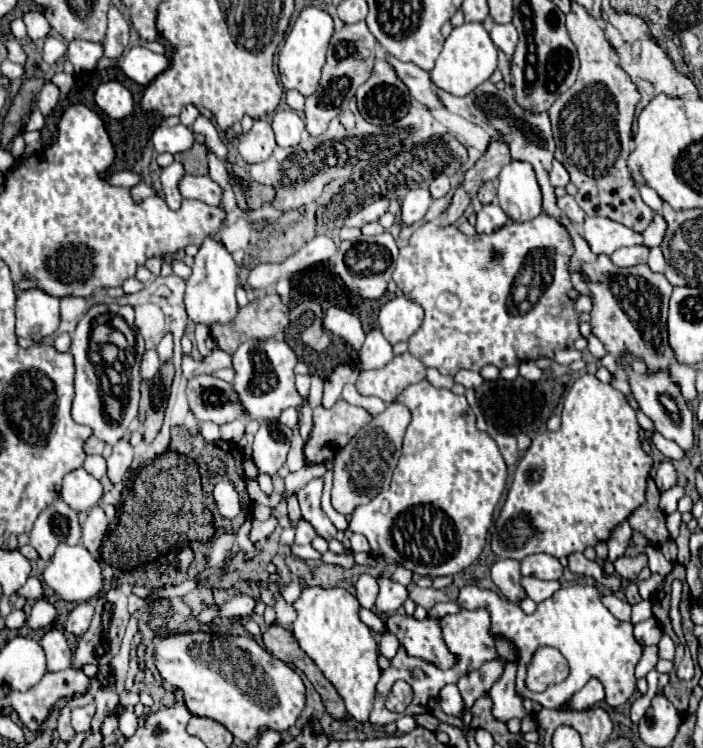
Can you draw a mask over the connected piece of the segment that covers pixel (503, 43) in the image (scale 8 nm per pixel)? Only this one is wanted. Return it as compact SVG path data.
M494 22L492 30L490 30L490 38L508 58L512 58L516 42L518 42L518 32L512 24L496 24Z

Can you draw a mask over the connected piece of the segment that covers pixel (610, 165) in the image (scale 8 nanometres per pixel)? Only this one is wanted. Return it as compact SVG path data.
M570 2L566 28L578 48L580 72L574 86L548 110L556 140L556 160L568 170L572 184L578 188L576 202L588 216L604 216L636 232L644 232L654 212L642 202L626 166L632 148L630 128L640 94L618 66L614 48L606 40L600 22L584 6Z

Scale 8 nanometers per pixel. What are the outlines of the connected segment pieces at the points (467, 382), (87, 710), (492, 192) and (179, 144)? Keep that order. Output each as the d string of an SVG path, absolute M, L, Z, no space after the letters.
M460 370L460 372L454 376L454 380L456 380L458 384L462 384L464 388L478 388L478 386L484 382L484 378L480 376L480 372L474 372L474 370Z
M94 704L84 706L84 708L74 708L72 710L72 728L78 728L78 732L82 732L84 728L90 728L90 720L94 716Z
M494 182L484 184L484 186L480 188L480 192L478 192L478 200L480 200L482 204L494 202L494 196L496 196L496 184L494 184Z
M178 124L178 126L172 126L172 128L160 126L152 134L152 142L154 142L154 148L156 148L158 154L162 154L162 152L176 154L176 152L190 150L192 144L194 144L194 136L184 124Z

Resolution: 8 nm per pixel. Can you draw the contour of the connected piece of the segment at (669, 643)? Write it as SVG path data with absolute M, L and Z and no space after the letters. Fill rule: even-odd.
M664 634L664 636L662 636L662 640L658 642L657 646L658 655L660 658L670 661L674 659L676 645L674 644L670 636L666 636L666 634Z

